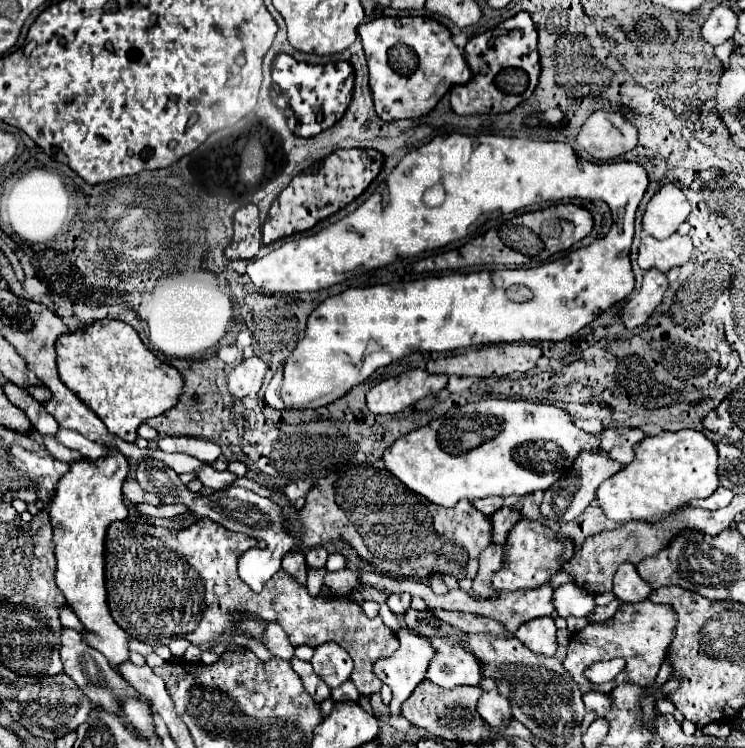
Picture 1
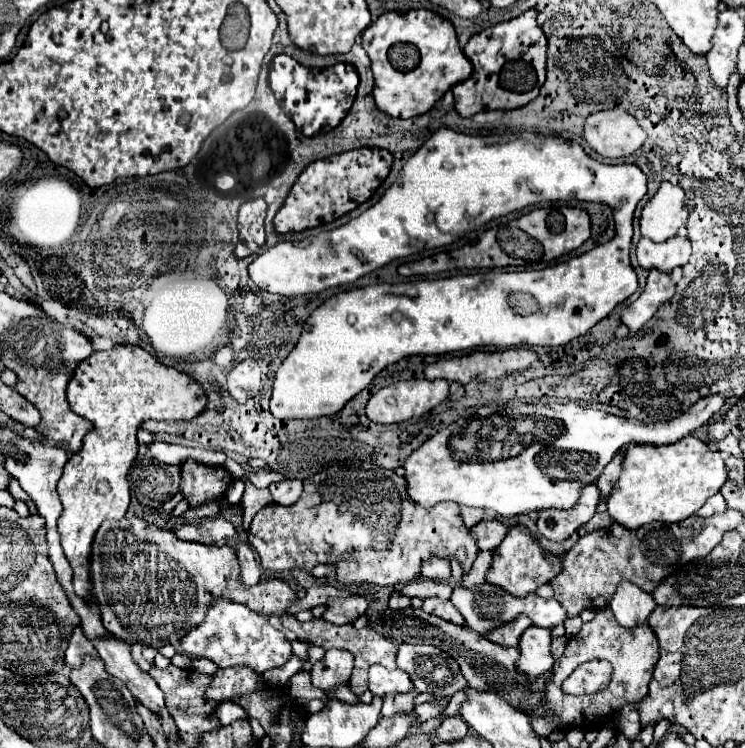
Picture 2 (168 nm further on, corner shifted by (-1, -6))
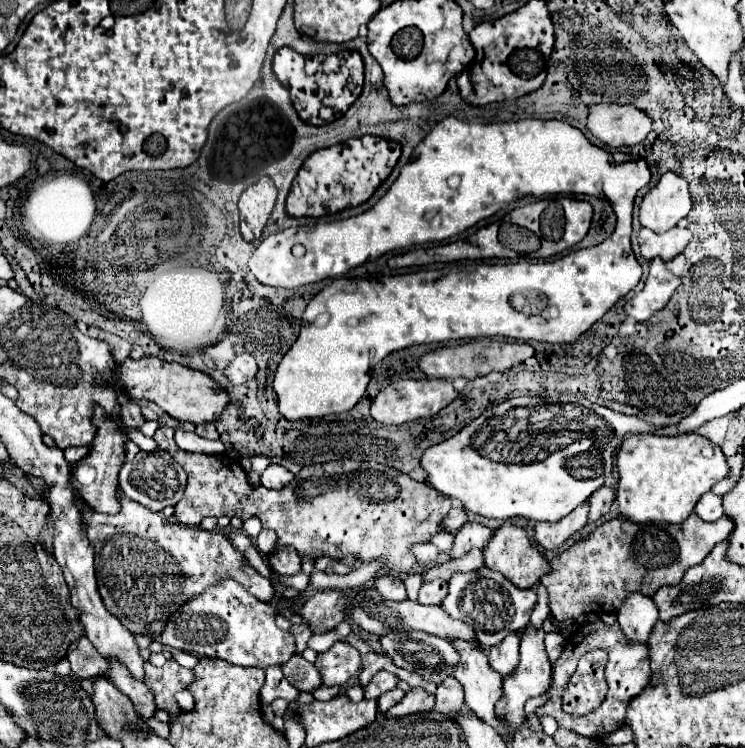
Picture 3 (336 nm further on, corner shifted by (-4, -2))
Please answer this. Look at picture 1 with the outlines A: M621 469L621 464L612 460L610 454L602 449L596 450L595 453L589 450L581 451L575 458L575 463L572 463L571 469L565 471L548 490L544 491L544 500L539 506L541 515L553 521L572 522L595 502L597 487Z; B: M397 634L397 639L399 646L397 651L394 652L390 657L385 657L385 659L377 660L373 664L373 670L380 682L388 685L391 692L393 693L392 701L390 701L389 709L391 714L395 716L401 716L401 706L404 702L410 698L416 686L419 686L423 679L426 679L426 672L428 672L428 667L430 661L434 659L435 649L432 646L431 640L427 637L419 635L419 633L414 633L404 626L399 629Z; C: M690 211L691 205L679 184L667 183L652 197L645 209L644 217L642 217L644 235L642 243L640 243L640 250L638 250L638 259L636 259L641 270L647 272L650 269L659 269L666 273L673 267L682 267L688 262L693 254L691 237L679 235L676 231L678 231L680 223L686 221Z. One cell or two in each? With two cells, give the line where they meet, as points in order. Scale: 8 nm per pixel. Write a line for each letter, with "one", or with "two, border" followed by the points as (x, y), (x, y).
A: one
B: one
C: two, border (676, 233), (674, 232), (662, 239), (651, 235), (644, 235)

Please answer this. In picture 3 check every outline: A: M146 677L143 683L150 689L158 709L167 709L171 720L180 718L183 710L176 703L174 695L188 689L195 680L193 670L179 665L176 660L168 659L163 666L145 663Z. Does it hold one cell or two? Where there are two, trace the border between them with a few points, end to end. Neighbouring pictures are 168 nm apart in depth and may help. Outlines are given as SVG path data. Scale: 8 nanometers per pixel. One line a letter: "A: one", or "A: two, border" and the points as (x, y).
A: one

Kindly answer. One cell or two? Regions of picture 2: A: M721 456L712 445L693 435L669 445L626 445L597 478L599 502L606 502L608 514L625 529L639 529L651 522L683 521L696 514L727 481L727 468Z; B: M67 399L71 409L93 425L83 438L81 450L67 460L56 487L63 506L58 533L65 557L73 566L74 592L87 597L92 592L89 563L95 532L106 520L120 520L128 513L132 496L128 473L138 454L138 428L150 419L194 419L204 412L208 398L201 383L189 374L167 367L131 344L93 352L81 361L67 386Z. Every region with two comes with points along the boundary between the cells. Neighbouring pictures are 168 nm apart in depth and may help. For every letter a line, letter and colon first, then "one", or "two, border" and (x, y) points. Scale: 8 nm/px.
A: two, border (623, 451), (618, 478), (612, 486), (606, 501)
B: one

